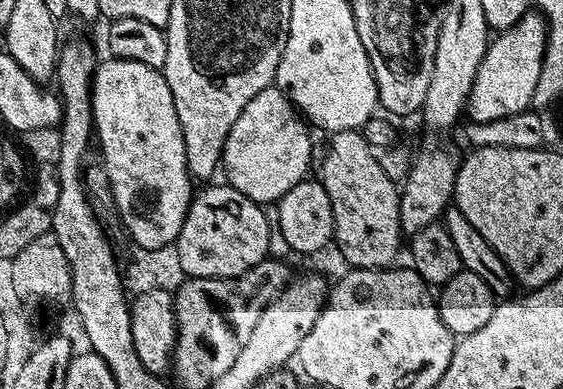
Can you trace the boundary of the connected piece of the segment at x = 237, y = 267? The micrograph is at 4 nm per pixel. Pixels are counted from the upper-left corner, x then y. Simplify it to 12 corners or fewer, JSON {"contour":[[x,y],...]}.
{"contour":[[229,185],[190,200],[187,276],[231,279],[271,254],[263,208]]}

